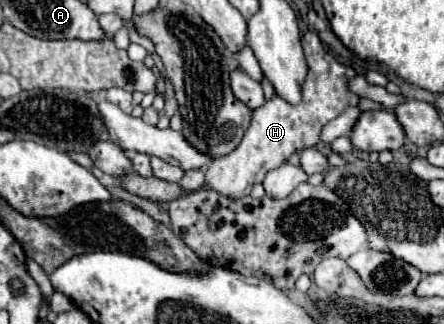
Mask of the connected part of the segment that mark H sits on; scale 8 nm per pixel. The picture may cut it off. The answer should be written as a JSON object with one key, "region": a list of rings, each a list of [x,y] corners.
{"region":[[[306,33],[302,37],[302,47],[308,61],[308,75],[306,83],[302,87],[302,101],[298,105],[290,105],[280,97],[274,97],[262,105],[262,109],[256,109],[252,113],[252,123],[248,131],[244,133],[240,145],[224,155],[216,157],[206,173],[206,185],[208,189],[214,189],[216,193],[238,199],[250,195],[252,187],[262,183],[264,175],[270,169],[280,167],[288,161],[292,153],[298,153],[306,147],[316,147],[320,143],[322,127],[336,119],[346,107],[358,105],[360,97],[348,89],[350,79],[356,77],[356,71],[338,59],[334,59],[322,45],[316,33]]]}

